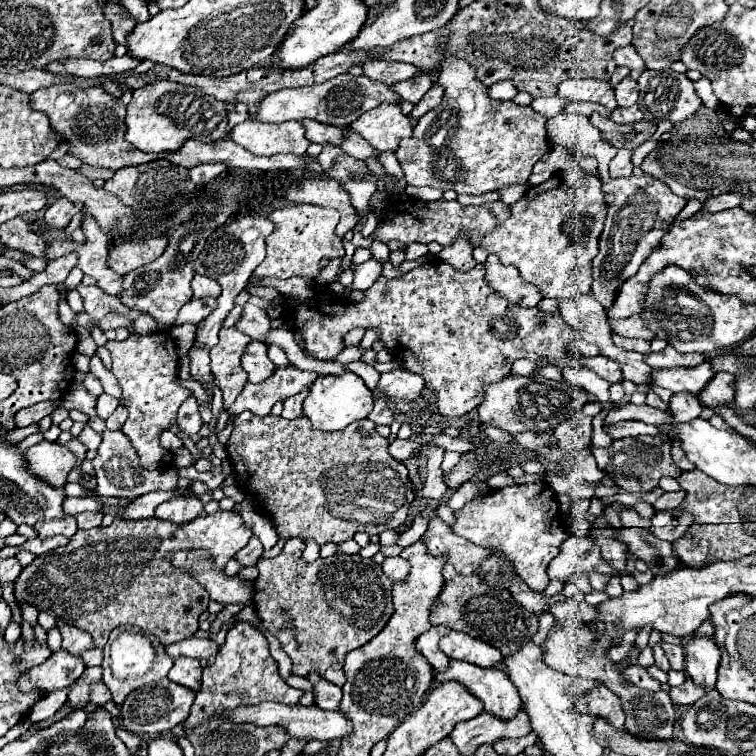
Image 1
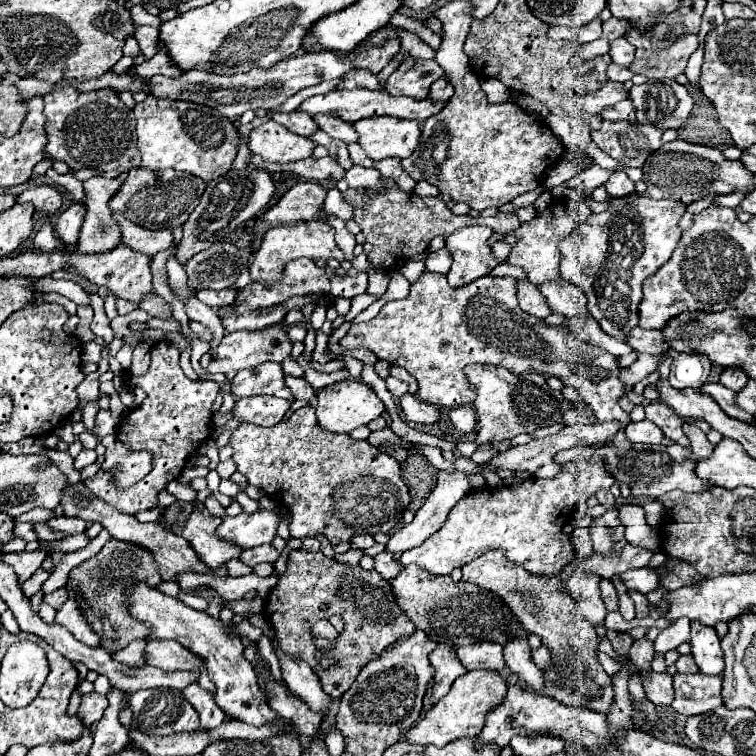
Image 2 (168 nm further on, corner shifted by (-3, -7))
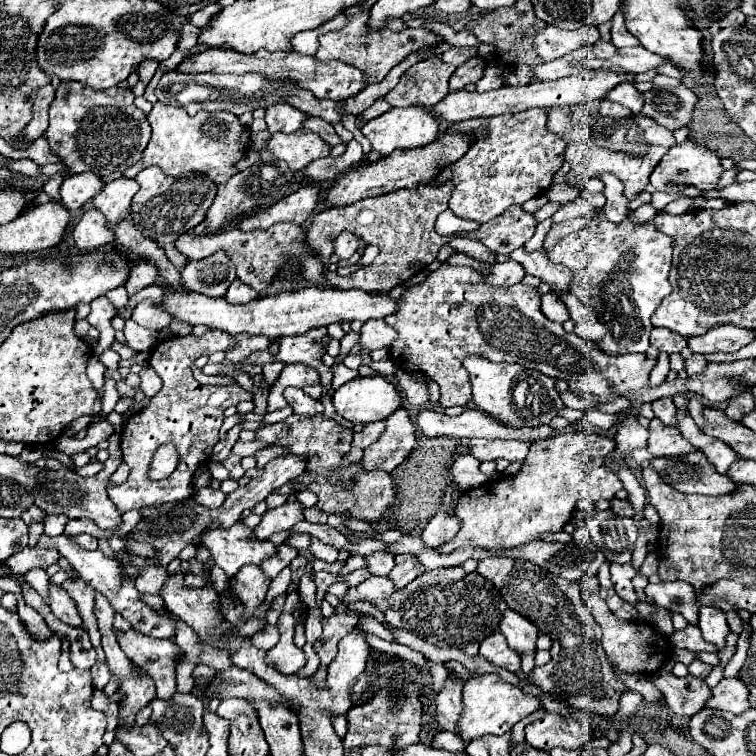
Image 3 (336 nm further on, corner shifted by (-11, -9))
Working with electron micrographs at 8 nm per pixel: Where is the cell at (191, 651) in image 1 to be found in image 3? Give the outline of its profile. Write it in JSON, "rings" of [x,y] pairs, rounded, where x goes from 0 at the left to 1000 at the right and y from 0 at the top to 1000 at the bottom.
{"rings":[[[155,835],[155,843],[168,869],[205,898],[208,922],[224,925],[234,915],[233,882],[242,869],[229,845],[200,845],[181,835]]]}

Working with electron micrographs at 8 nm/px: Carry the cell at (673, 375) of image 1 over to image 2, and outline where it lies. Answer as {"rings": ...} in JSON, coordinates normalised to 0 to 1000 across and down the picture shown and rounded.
{"rings":[[[933,507],[933,512],[927,512],[927,515],[930,515],[930,520],[940,522],[962,549],[967,549],[970,554],[978,554],[988,562],[999,562],[999,557],[996,557],[999,549],[988,549],[983,541],[978,541],[972,533],[972,520],[967,520],[962,512],[956,512],[954,507]]]}

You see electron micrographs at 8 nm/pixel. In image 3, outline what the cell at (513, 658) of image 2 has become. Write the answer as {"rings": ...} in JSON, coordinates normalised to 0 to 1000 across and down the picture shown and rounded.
{"rings":[[[673,806],[671,811],[665,811],[665,819],[663,819],[660,832],[668,840],[673,856],[681,864],[687,864],[689,869],[708,858],[708,848],[710,848],[710,837],[713,835],[692,813],[687,813],[687,811],[681,811],[681,808]]]}

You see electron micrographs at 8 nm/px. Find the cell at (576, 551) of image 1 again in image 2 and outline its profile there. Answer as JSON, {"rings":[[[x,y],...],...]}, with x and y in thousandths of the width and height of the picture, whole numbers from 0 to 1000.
{"rings":[[[856,750],[827,755],[821,761],[821,766],[832,782],[845,782],[851,787],[856,787],[872,776],[872,761]]]}

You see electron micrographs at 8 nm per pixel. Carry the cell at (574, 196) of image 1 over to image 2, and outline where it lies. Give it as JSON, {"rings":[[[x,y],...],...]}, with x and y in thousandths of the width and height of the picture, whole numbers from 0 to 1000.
{"rings":[[[731,263],[729,271],[724,274],[724,279],[718,279],[716,284],[710,284],[705,290],[705,295],[689,298],[687,306],[679,308],[687,319],[676,329],[676,337],[673,337],[671,348],[692,353],[697,358],[700,372],[705,377],[713,377],[713,372],[731,372],[734,366],[739,366],[739,329],[737,329],[737,319],[742,319],[745,313],[750,313],[750,308],[755,308],[761,303],[761,298],[766,298],[769,292],[774,292],[776,284],[782,284],[782,279],[769,266]]]}

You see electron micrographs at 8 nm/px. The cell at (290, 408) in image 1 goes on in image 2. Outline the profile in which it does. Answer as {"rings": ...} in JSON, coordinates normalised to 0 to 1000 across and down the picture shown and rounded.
{"rings":[[[377,496],[377,507],[380,507],[380,512],[385,515],[385,520],[390,522],[390,528],[414,530],[417,515],[414,515],[401,499],[385,499],[385,496]]]}

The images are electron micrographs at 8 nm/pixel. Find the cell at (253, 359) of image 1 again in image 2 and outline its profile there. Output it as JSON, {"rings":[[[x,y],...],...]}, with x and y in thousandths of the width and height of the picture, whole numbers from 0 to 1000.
{"rings":[[[364,480],[340,483],[337,488],[316,491],[308,499],[306,509],[308,509],[308,522],[313,528],[335,525],[335,522],[364,522],[385,533],[390,530],[390,525],[385,522],[385,517],[374,504],[374,488],[369,488],[369,483]]]}

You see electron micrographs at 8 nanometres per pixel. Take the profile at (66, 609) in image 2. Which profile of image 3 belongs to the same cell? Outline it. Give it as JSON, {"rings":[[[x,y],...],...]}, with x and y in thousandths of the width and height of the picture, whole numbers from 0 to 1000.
{"rings":[[[65,774],[65,803],[73,811],[73,816],[81,819],[83,824],[89,824],[94,829],[107,829],[110,827],[110,821],[102,811],[99,795],[86,784],[83,776]]]}

